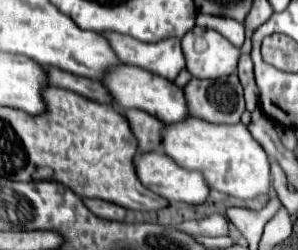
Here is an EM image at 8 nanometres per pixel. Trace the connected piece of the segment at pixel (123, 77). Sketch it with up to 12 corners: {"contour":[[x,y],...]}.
{"contour":[[122,64],[104,84],[118,108],[164,124],[190,116],[184,90]]}

